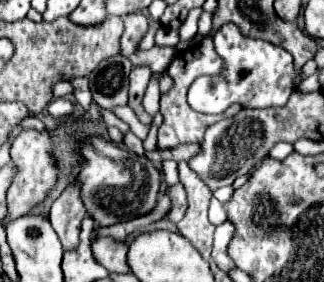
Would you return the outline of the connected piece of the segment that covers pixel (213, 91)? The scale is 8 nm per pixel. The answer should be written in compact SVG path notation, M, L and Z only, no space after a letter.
M234 24L222 26L214 34L214 46L218 56L224 60L224 68L216 76L200 76L192 82L188 90L188 102L194 110L204 114L222 114L234 102L238 102L242 108L286 106L298 76L290 52L266 40L246 38Z

